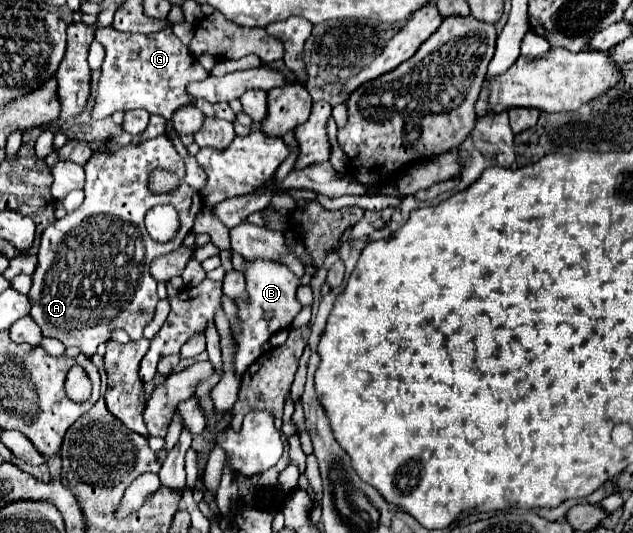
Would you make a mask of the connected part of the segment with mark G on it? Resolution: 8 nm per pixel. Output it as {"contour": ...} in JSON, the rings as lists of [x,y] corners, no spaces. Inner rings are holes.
{"contour":[[[171,25],[149,35],[121,33],[113,27],[99,27],[95,31],[95,39],[105,47],[105,61],[101,67],[95,105],[91,109],[93,121],[105,119],[115,111],[145,109],[149,113],[163,115],[167,119],[167,127],[171,129],[171,115],[175,109],[193,101],[185,93],[185,87],[190,82],[209,77],[197,59],[193,59],[191,51],[173,35]]]}

